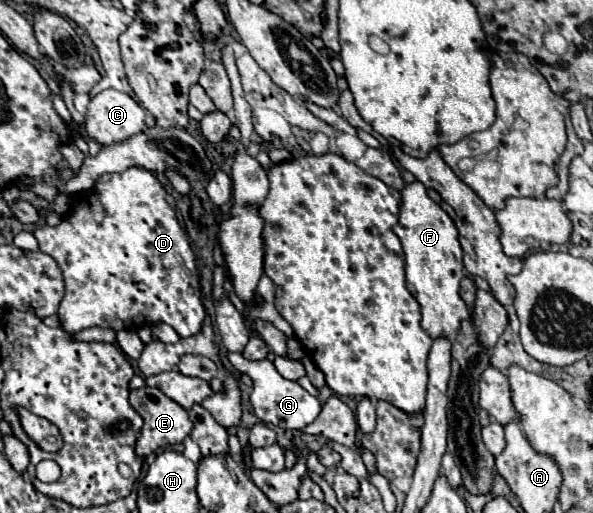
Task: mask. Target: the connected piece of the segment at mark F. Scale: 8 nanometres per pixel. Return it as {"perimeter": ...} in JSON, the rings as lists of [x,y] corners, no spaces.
{"perimeter":[[[422,182],[406,184],[400,192],[400,220],[394,234],[400,238],[406,254],[406,284],[422,310],[422,328],[432,340],[458,334],[462,320],[468,318],[468,306],[460,298],[460,280],[464,278],[462,248],[452,218],[428,196]]]}

